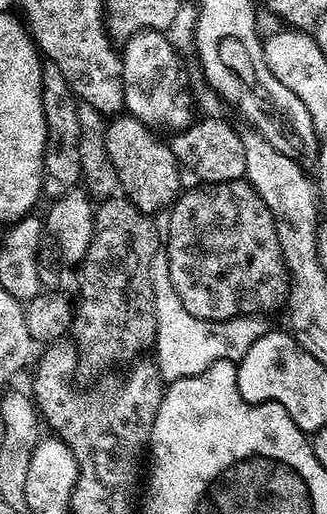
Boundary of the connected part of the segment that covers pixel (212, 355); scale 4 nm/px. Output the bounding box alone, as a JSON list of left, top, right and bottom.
[153,271,241,382]

